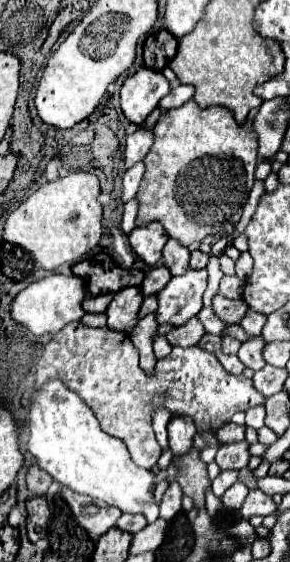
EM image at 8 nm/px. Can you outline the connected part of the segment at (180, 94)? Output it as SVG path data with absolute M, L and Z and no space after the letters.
M177 85L177 87L173 87L171 89L171 93L169 95L165 95L163 99L161 99L161 103L159 103L159 107L161 109L173 109L173 107L181 107L185 101L189 101L191 97L193 97L193 87L191 85Z

